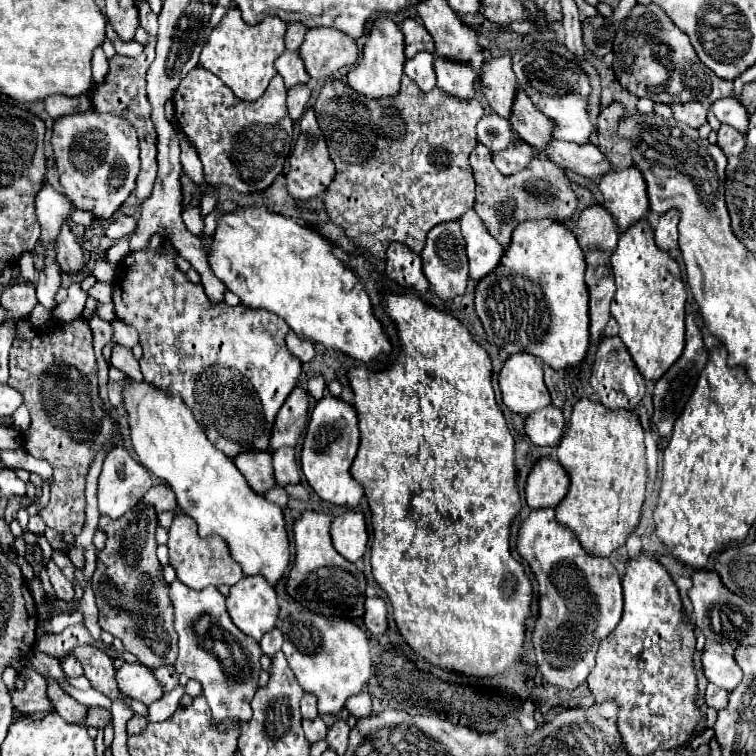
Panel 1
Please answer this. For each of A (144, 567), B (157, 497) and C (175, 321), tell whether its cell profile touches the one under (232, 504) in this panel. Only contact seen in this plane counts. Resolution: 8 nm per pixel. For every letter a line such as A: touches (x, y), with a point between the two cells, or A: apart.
A: apart
B: touches (172, 491)
C: touches (193, 416)

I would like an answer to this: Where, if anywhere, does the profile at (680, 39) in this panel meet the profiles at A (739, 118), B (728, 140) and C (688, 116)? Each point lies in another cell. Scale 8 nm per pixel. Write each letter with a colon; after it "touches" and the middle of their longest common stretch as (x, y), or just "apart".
A: touches (719, 99)
B: apart
C: touches (689, 101)

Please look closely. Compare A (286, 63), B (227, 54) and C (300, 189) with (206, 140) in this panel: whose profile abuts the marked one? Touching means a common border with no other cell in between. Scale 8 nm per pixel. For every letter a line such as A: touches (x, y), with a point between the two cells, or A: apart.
A: touches (283, 80)
B: touches (231, 89)
C: touches (290, 152)

